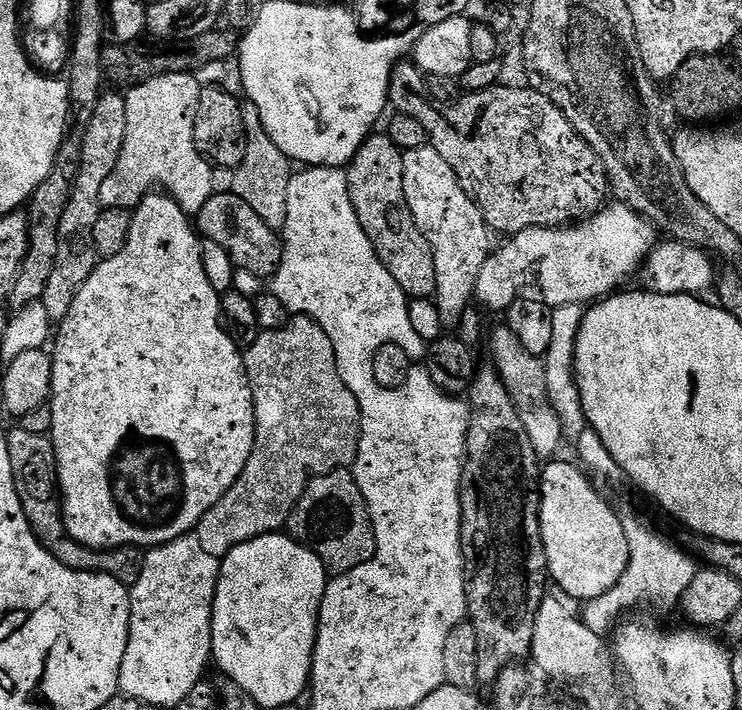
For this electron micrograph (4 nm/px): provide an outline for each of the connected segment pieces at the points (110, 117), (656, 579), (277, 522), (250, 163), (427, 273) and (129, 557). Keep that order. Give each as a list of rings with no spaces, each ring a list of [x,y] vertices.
[[[105,90],[100,93],[98,106],[94,106],[92,116],[83,125],[82,158],[76,180],[72,183],[70,198],[66,210],[62,210],[62,222],[58,222],[58,258],[54,262],[54,271],[46,282],[43,304],[46,314],[53,322],[59,322],[70,314],[78,290],[86,286],[90,274],[95,270],[98,257],[94,246],[94,225],[102,211],[100,195],[106,178],[114,170],[126,142],[126,102],[125,93],[120,90]]]
[[[621,511],[619,517],[628,543],[628,565],[620,581],[606,594],[587,601],[582,611],[584,625],[601,634],[607,633],[607,628],[611,629],[621,619],[619,616],[623,612],[638,607],[643,600],[661,600],[664,604],[679,605],[698,571],[698,565],[678,545],[671,544],[666,537],[648,528],[634,511]]]
[[[293,315],[288,324],[282,326],[281,329],[270,330],[269,332],[261,331],[260,337],[254,342],[254,346],[250,346],[243,353],[243,357],[244,369],[248,375],[248,385],[252,388],[252,401],[255,408],[255,444],[252,447],[250,458],[247,459],[246,466],[243,467],[242,474],[239,475],[238,482],[230,488],[221,500],[214,506],[210,506],[210,510],[206,510],[206,514],[194,529],[194,535],[198,542],[202,542],[202,550],[206,550],[206,554],[217,558],[223,558],[230,550],[234,550],[234,546],[242,546],[242,542],[250,542],[254,538],[266,535],[266,533],[281,531],[287,525],[289,513],[300,500],[301,494],[304,493],[309,482],[315,477],[349,469],[357,458],[358,442],[360,441],[360,407],[357,399],[354,398],[354,394],[350,393],[350,388],[342,382],[342,378],[338,374],[334,342],[330,342],[326,330],[322,330],[322,326],[318,326],[316,320],[311,320],[308,316]]]
[[[242,103],[242,114],[244,115],[244,125],[248,131],[248,141],[246,142],[246,154],[242,162],[235,169],[233,192],[266,226],[277,230],[283,229],[286,222],[286,190],[290,186],[290,178],[294,175],[293,161],[288,159],[274,142],[270,142],[270,134],[262,127],[262,118],[258,114],[258,106]]]
[[[373,134],[364,141],[352,163],[347,165],[348,201],[358,214],[358,222],[370,238],[382,266],[390,270],[404,295],[418,300],[435,297],[434,254],[418,230],[404,197],[404,152],[386,134]]]
[[[19,426],[13,427],[8,433],[8,449],[10,450],[10,466],[14,474],[14,486],[18,490],[18,498],[22,502],[22,510],[40,539],[47,552],[54,554],[62,566],[79,572],[101,572],[107,576],[118,578],[118,582],[133,585],[140,576],[142,556],[137,549],[113,548],[111,550],[97,550],[82,546],[74,538],[68,536],[64,525],[62,501],[58,491],[56,479],[56,452],[52,448],[52,441],[47,435],[27,433]]]

